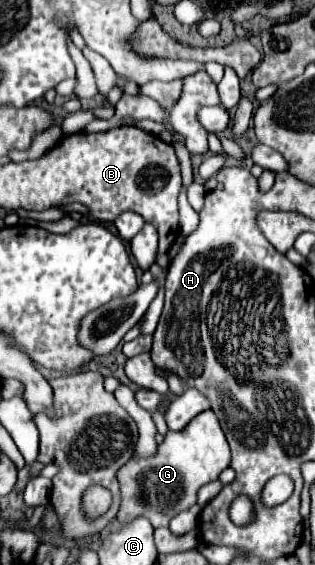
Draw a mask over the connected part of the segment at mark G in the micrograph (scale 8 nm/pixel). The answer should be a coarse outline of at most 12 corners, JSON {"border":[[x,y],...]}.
{"border":[[212,410],[120,468],[118,520],[154,528],[230,466]]}

